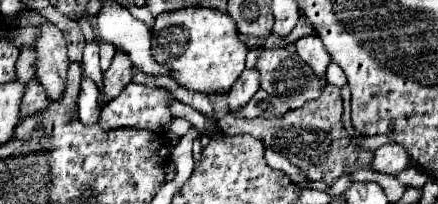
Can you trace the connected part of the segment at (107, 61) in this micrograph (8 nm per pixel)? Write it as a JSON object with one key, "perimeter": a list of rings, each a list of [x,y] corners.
{"perimeter":[[[102,44],[102,48],[100,48],[100,68],[102,68],[104,72],[106,72],[108,66],[112,64],[114,54],[116,54],[116,48],[114,48],[112,44]]]}

